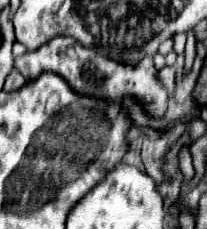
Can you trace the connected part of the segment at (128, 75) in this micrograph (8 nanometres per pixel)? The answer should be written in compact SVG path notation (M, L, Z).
M56 36L52 40L48 40L46 44L42 44L36 50L28 50L22 56L16 58L16 70L26 78L32 80L36 78L40 72L50 70L60 74L62 78L66 78L66 82L82 94L92 94L96 98L110 98L110 100L122 100L126 94L132 94L134 98L138 98L148 116L152 118L164 118L164 110L166 110L166 90L158 84L156 80L156 68L152 58L144 58L138 64L118 64L102 54L98 54L96 50L90 50L82 44L78 44L74 38L70 36Z

